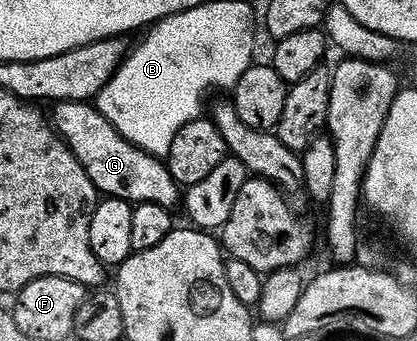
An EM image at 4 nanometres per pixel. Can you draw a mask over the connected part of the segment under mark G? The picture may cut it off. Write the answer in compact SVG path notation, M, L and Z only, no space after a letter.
M60 100L51 108L54 109L49 109L48 119L54 125L54 131L66 143L68 150L72 150L76 162L84 166L84 174L92 178L95 188L103 197L115 196L128 201L131 206L144 202L156 202L156 206L168 209L173 209L179 203L180 186L166 169L165 163L123 138L116 130L116 126L112 126L112 122L108 122L108 118L104 118L104 114L100 114L93 103L85 100Z

